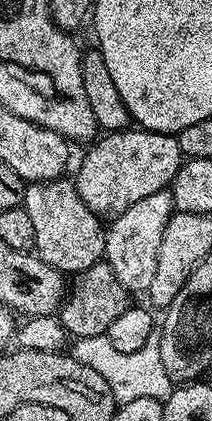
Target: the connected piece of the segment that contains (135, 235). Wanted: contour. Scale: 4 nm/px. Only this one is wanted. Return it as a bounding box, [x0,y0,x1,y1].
[104,189,173,295]

